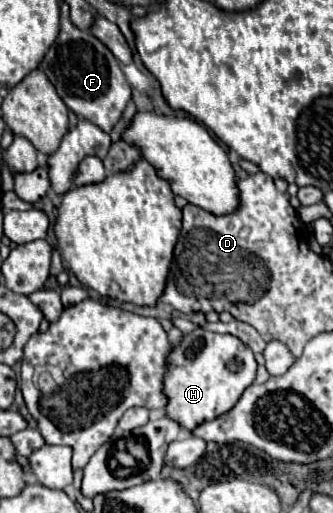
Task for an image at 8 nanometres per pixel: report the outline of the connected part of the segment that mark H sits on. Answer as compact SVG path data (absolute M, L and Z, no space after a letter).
M197 327L191 333L185 333L183 339L171 347L167 355L167 371L163 379L163 393L167 397L165 415L187 431L229 413L235 407L235 401L243 391L255 381L257 363L237 337L213 333L205 327Z

